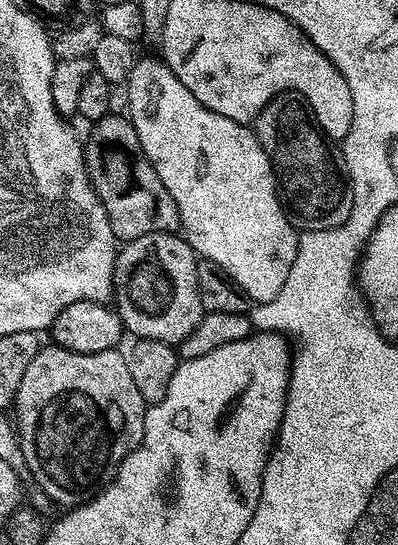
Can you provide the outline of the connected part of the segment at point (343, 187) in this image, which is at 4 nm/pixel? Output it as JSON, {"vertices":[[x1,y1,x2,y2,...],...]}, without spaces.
{"vertices":[[296,92,277,95,259,112,255,120,255,133,273,166,280,197,294,227,307,231,335,230,338,226,344,226,351,212,353,187,347,181,344,165,339,158,337,162,336,156,333,155,334,147,330,139,321,133,320,126,314,121,313,111,309,109,307,99]]}

